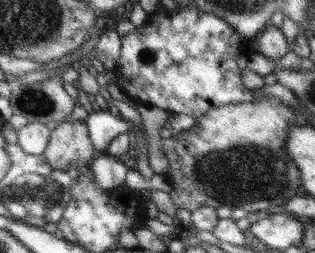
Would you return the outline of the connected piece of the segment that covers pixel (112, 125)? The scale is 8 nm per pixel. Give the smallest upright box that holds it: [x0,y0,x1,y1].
[86,110,131,154]

